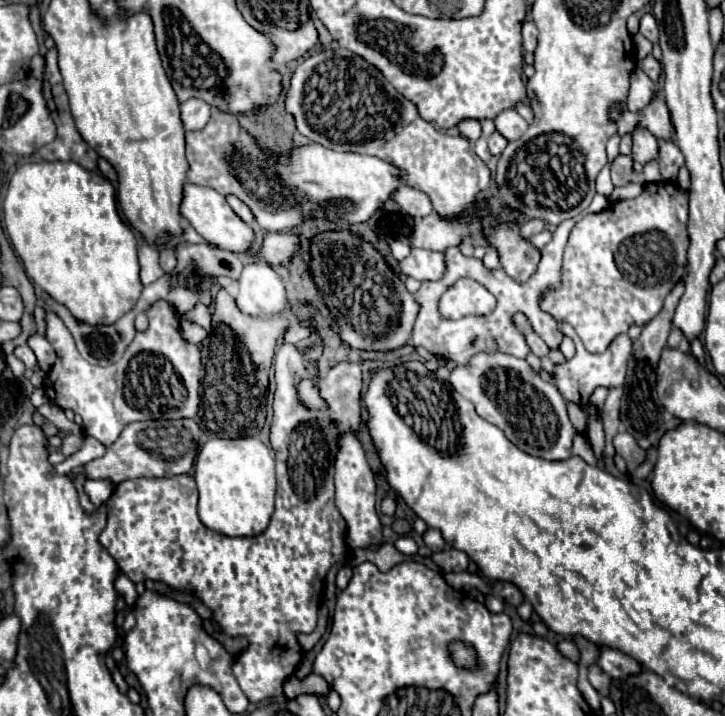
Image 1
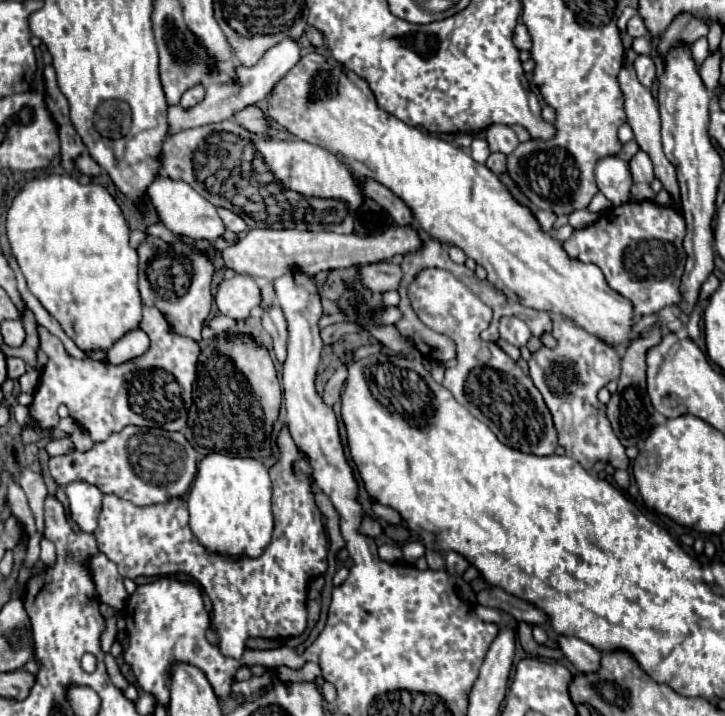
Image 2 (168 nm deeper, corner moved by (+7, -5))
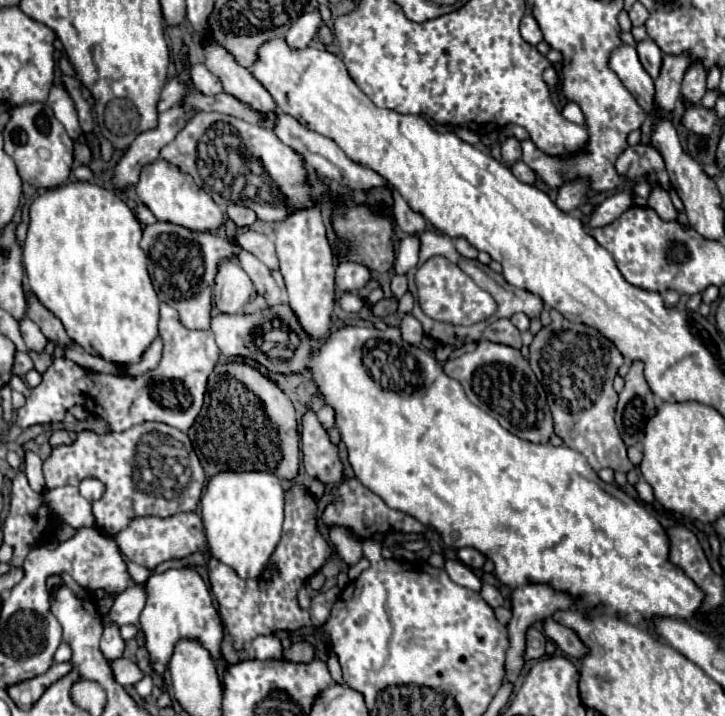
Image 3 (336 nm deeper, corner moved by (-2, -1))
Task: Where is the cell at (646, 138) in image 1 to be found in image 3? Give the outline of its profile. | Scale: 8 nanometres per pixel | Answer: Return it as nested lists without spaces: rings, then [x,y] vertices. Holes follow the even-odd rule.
[[[649,172],[649,174],[645,176],[645,180],[653,186],[653,188],[651,188],[651,194],[649,194],[649,198],[647,198],[647,206],[651,206],[661,218],[667,218],[667,220],[677,218],[677,210],[675,210],[671,198],[669,198],[669,192],[661,186],[661,180],[659,180],[657,172]]]

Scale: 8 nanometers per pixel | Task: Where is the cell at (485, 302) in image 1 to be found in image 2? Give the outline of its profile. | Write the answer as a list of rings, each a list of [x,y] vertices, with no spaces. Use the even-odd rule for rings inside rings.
[[[438,268],[420,270],[408,286],[408,298],[416,316],[428,328],[442,332],[456,342],[458,362],[454,368],[446,370],[442,386],[448,388],[472,416],[488,424],[502,444],[536,456],[554,454],[558,438],[542,394],[536,390],[530,376],[524,374],[504,350],[500,350],[494,342],[484,342],[480,338],[480,332],[490,324],[492,310],[448,270]]]

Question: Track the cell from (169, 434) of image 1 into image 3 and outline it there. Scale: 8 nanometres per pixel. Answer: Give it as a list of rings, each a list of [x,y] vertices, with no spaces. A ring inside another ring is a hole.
[[[143,422],[137,424],[125,432],[107,432],[107,434],[95,434],[89,430],[79,432],[77,440],[71,446],[57,446],[53,448],[51,456],[43,462],[43,474],[47,488],[57,486],[79,486],[85,478],[97,478],[105,484],[105,494],[101,500],[93,502],[93,514],[97,520],[97,528],[101,528],[105,534],[117,534],[119,530],[127,528],[127,522],[135,516],[171,516],[177,512],[191,512],[197,508],[201,490],[205,484],[205,470],[193,450],[193,444],[189,436],[177,428],[171,428],[161,422]]]

